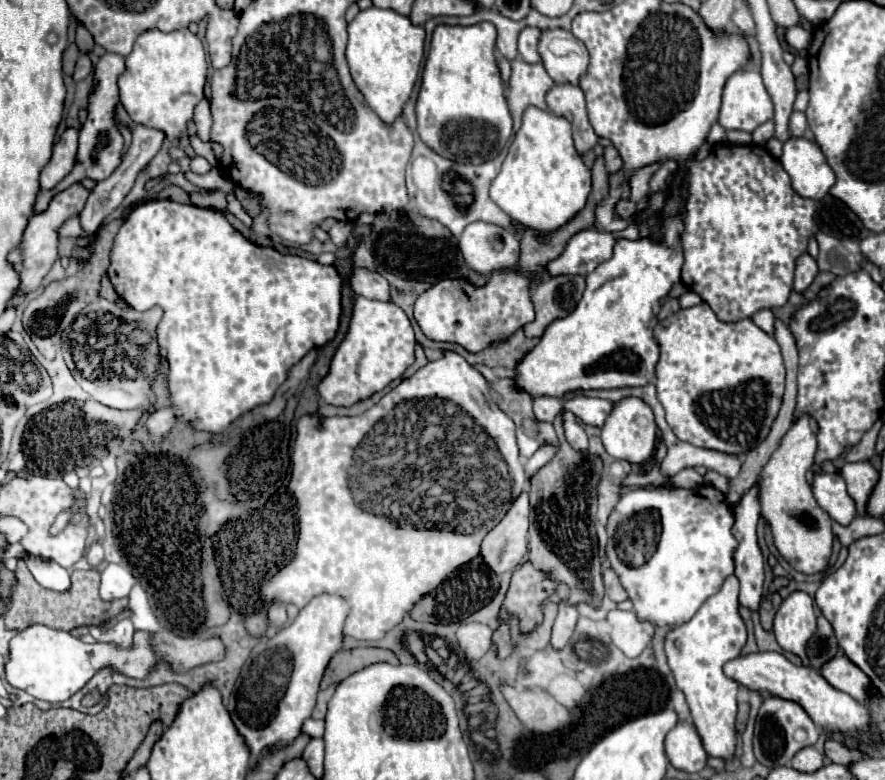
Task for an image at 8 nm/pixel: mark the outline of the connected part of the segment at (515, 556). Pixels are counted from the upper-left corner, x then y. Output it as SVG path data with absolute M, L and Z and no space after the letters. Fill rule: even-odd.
M522 491L504 519L484 537L482 557L494 573L506 573L514 569L528 553L528 517L528 491Z

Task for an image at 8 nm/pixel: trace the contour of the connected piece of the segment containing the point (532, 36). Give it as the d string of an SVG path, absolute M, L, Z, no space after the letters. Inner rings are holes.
M524 29L518 37L518 51L526 63L540 63L538 37L540 37L540 29Z

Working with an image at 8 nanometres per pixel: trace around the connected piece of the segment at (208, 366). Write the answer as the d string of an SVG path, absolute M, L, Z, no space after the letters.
M154 199L154 201L146 201L142 205L136 205L128 217L124 219L116 239L114 239L114 247L110 253L110 267L108 267L108 277L118 293L120 299L124 299L132 309L136 311L146 311L154 305L160 305L164 315L158 323L158 345L160 349L164 349L164 355L168 359L170 371L166 375L166 385L170 391L170 399L172 405L154 411L152 415L148 415L148 419L144 421L144 427L148 429L150 437L154 441L162 441L178 423L190 423L194 429L198 431L206 431L206 433L222 433L234 419L238 419L240 415L248 413L250 409L254 409L256 405L264 405L270 403L276 389L286 381L288 371L310 351L316 347L326 345L328 341L334 339L338 325L340 325L340 311L342 311L342 279L338 275L338 271L334 267L326 267L320 265L316 261L310 261L306 257L286 257L280 251L276 251L274 247L260 247L250 243L240 231L236 231L222 213L212 211L212 209L202 209L202 207L194 207L194 205L182 205L170 199Z

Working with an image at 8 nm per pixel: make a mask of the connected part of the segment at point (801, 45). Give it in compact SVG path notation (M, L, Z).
M790 27L788 31L786 31L786 43L792 47L792 49L796 49L796 51L804 51L804 49L808 49L810 47L810 41L812 41L812 33L810 31L806 31L806 29L802 29L802 27Z

